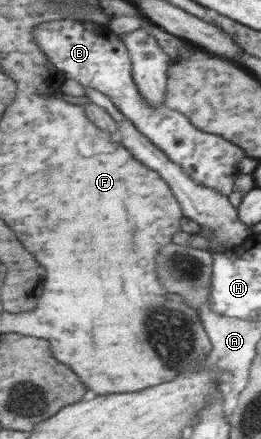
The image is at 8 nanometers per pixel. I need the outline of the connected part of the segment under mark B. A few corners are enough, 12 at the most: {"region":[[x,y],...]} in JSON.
{"region":[[106,26],[32,29],[56,70],[106,94],[150,144],[225,197],[244,150],[140,98]]}

